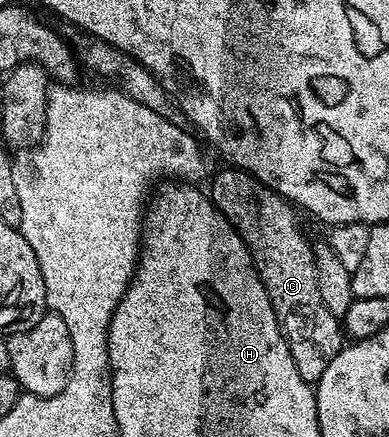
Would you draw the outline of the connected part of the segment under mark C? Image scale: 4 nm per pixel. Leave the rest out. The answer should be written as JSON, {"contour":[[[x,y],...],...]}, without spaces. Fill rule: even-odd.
{"contour":[[[226,167],[211,181],[209,196],[221,215],[229,219],[229,223],[241,235],[245,247],[251,252],[257,275],[269,295],[269,303],[279,320],[279,328],[283,330],[283,338],[289,347],[289,355],[293,355],[293,363],[297,363],[297,372],[305,383],[314,386],[325,375],[325,367],[333,363],[333,359],[344,347],[345,334],[338,316],[331,314],[327,301],[323,298],[323,289],[319,286],[319,269],[315,266],[315,253],[307,246],[307,237],[299,226],[300,214],[296,206],[270,187],[258,181],[244,169]]]}

